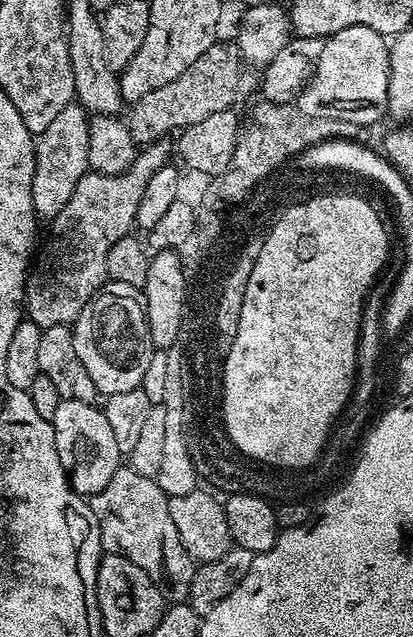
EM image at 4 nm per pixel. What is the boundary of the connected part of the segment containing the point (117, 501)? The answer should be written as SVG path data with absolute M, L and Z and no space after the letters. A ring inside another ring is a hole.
M124 464L110 476L110 484L102 492L91 495L90 505L100 525L103 549L124 554L154 580L169 603L180 604L188 597L197 563L182 548L178 528L170 520L168 499L155 478L142 476L131 465Z

